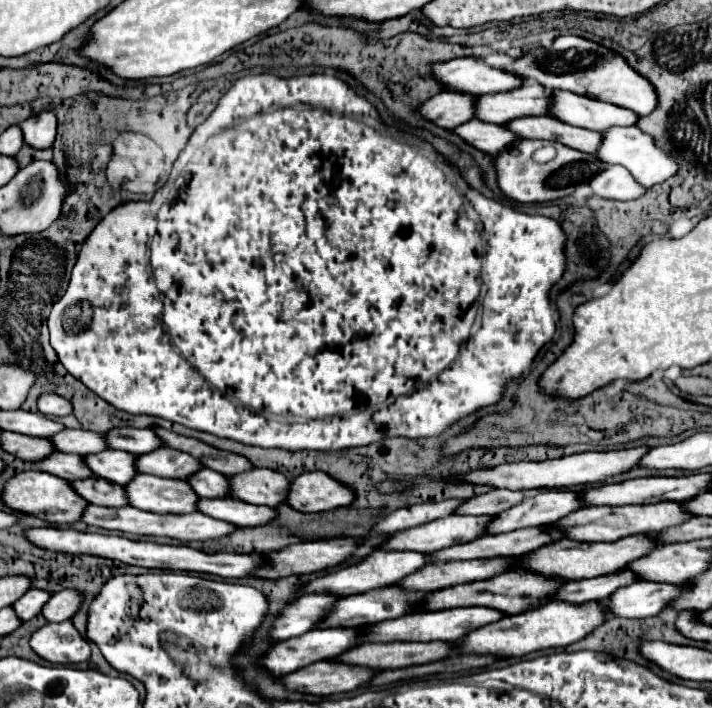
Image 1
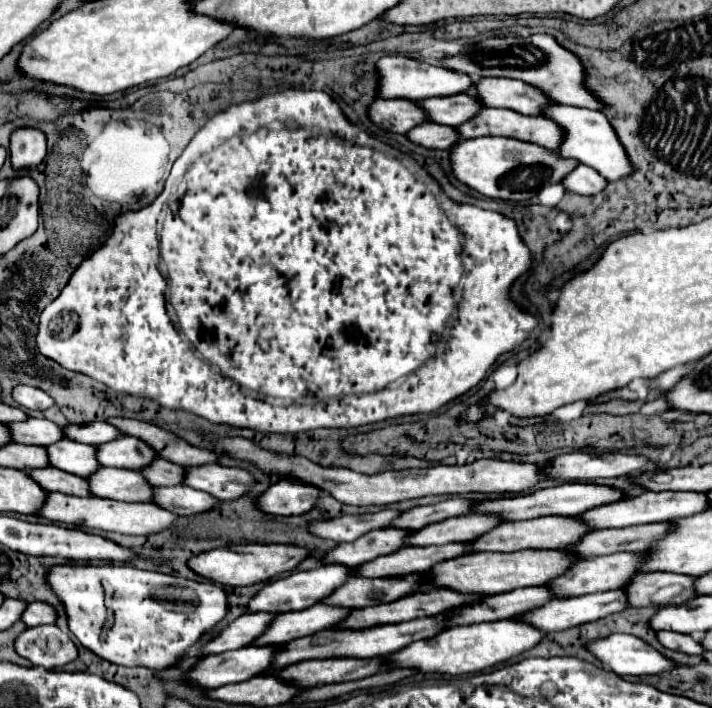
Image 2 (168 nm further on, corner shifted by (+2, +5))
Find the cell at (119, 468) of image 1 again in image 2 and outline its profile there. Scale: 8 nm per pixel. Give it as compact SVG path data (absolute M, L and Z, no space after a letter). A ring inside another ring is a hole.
M62 440L46 448L50 464L58 470L76 474L76 476L88 476L94 474L100 464L96 462L96 448L80 442Z

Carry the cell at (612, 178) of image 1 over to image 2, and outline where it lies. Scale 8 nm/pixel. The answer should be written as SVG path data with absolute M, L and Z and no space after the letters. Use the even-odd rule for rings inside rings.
M580 164L574 172L570 172L564 178L564 188L576 194L584 194L584 196L594 196L600 194L604 190L604 186L608 186L606 178L600 178L600 174L596 174L596 170L592 170L590 166Z

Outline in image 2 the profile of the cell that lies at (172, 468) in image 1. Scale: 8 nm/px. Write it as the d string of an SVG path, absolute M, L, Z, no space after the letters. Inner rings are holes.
M120 436L108 444L98 446L96 456L102 466L128 470L142 470L142 466L148 466L152 460L160 458L146 442L140 442L140 438L132 436Z

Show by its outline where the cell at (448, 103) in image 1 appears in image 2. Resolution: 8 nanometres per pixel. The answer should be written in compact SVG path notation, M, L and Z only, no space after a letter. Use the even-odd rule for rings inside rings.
M390 98L390 100L374 100L368 110L372 122L378 126L384 126L392 132L406 134L414 126L420 126L428 122L428 114L424 114L424 108L416 100L408 98Z

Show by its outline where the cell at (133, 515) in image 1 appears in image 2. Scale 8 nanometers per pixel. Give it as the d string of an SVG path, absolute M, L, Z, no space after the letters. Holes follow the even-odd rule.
M50 492L44 508L40 510L40 516L68 524L68 526L88 526L94 530L106 530L106 532L118 532L118 534L156 534L162 530L172 528L180 516L172 514L170 510L164 510L162 506L154 506L154 502L142 502L142 504L130 504L130 502L118 502L118 500L106 500L106 498L80 498L80 496L68 496L60 492Z

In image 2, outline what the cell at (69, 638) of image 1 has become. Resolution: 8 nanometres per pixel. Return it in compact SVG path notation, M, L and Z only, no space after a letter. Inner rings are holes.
M56 624L26 628L16 638L16 652L34 666L60 668L78 656L78 648Z

